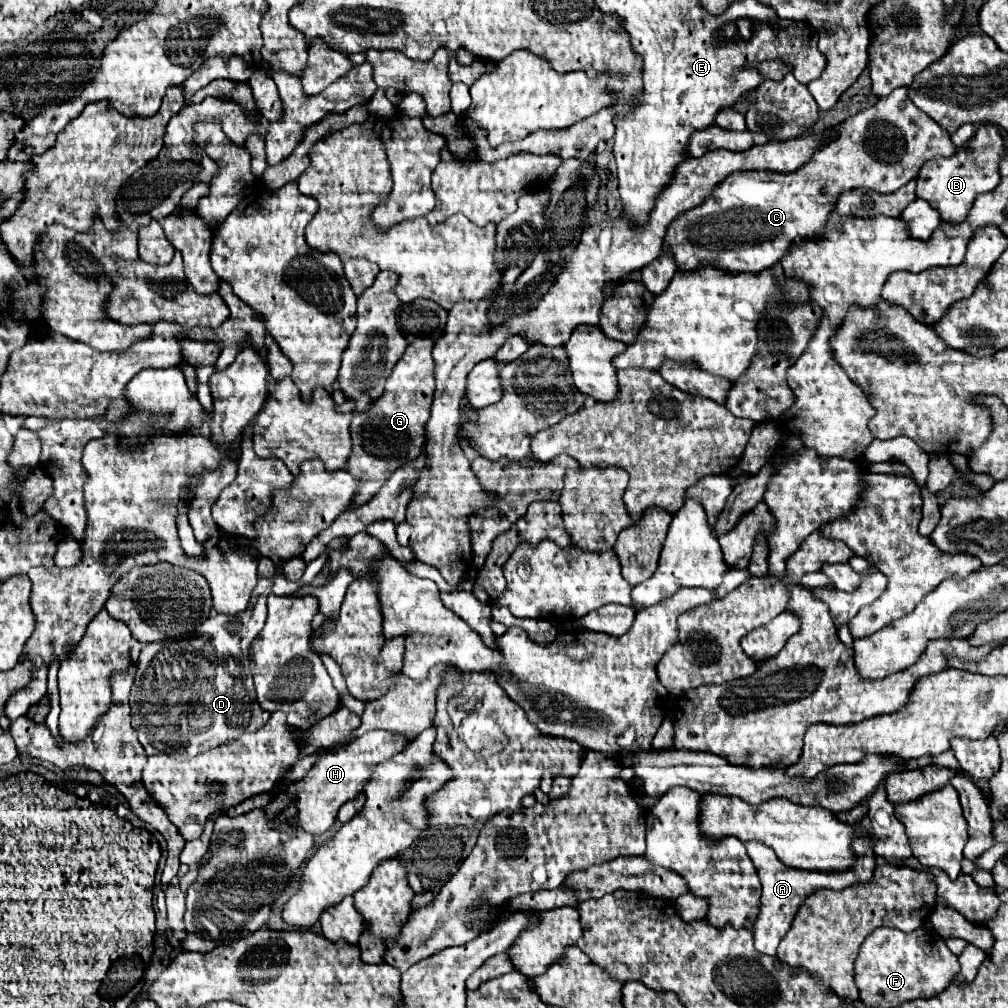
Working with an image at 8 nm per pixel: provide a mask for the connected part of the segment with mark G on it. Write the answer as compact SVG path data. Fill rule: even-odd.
M415 339L407 345L403 359L395 365L387 379L385 393L367 413L355 413L351 421L353 451L347 461L347 471L363 485L353 495L353 507L365 505L377 495L383 483L393 475L395 469L417 459L425 443L425 423L429 419L429 407L433 403L435 379L433 379L433 339Z

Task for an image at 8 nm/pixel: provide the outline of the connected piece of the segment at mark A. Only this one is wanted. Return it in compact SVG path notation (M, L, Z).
M857 839L857 843L853 843L853 851L857 851L857 863L853 863L853 867L849 867L849 871L843 871L841 875L821 875L821 871L797 871L793 867L785 867L767 845L757 841L745 843L745 847L761 879L761 907L753 931L755 931L755 947L765 955L775 955L777 945L789 931L793 915L797 913L797 907L801 907L801 901L805 901L805 895L813 895L813 891L817 889L845 889L859 881L873 879L875 855L871 847L865 843L865 839Z

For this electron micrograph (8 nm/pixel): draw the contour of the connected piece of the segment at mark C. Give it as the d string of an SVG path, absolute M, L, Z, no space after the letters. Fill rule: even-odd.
M895 89L887 97L881 97L873 107L839 123L833 131L833 139L825 139L813 153L807 165L791 173L777 171L737 171L719 183L713 193L695 209L679 215L663 237L663 249L673 255L677 271L695 271L697 267L721 267L729 273L759 273L773 267L781 255L791 247L797 237L819 235L825 227L825 219L833 211L841 193L851 189L869 189L877 193L893 193L905 183L917 179L919 169L933 157L949 157L957 151L951 135L935 123L927 113L919 111L907 97L907 89Z

